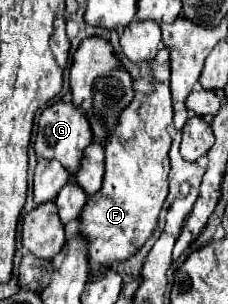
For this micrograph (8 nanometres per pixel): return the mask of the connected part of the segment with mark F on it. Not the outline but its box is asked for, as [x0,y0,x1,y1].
[79,47,173,273]

